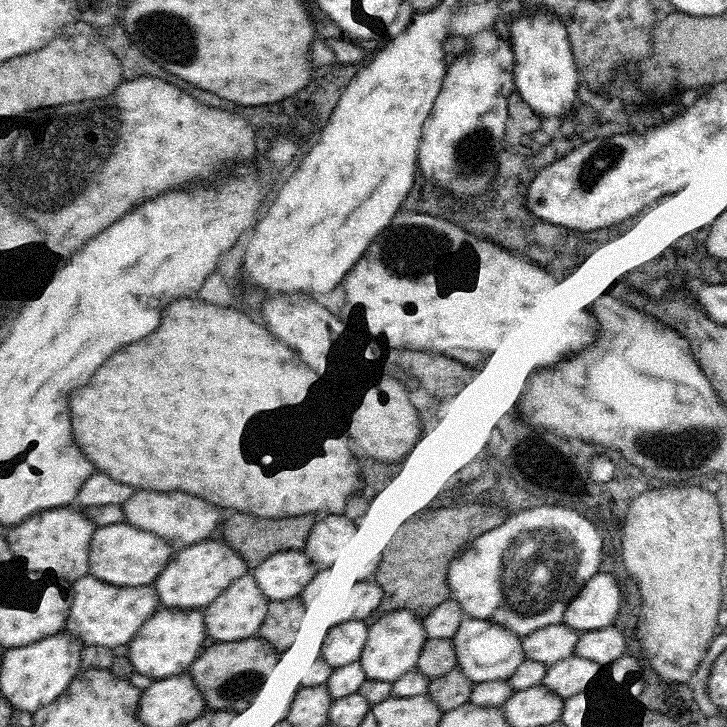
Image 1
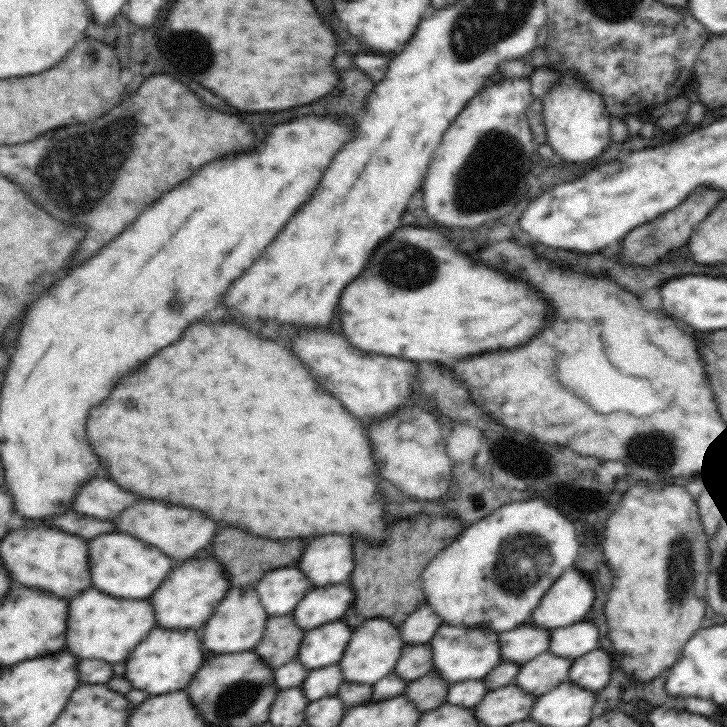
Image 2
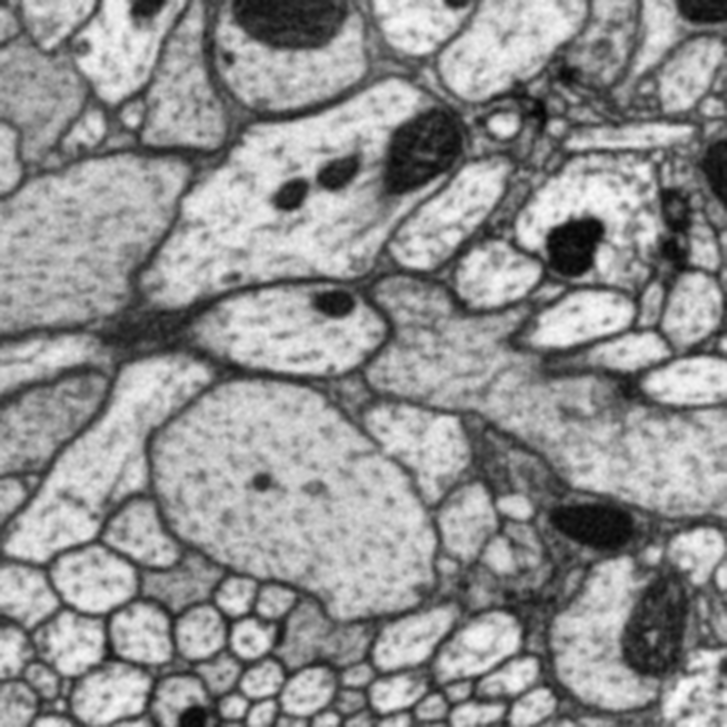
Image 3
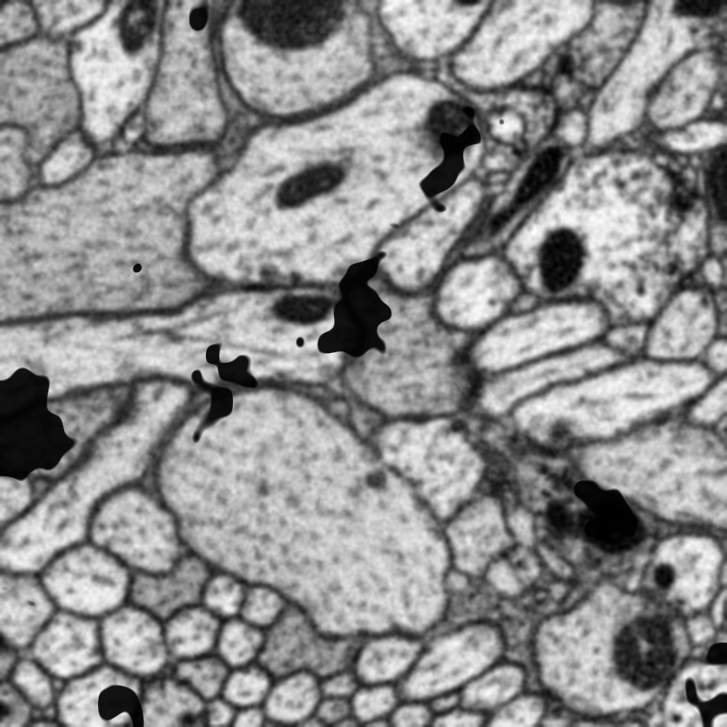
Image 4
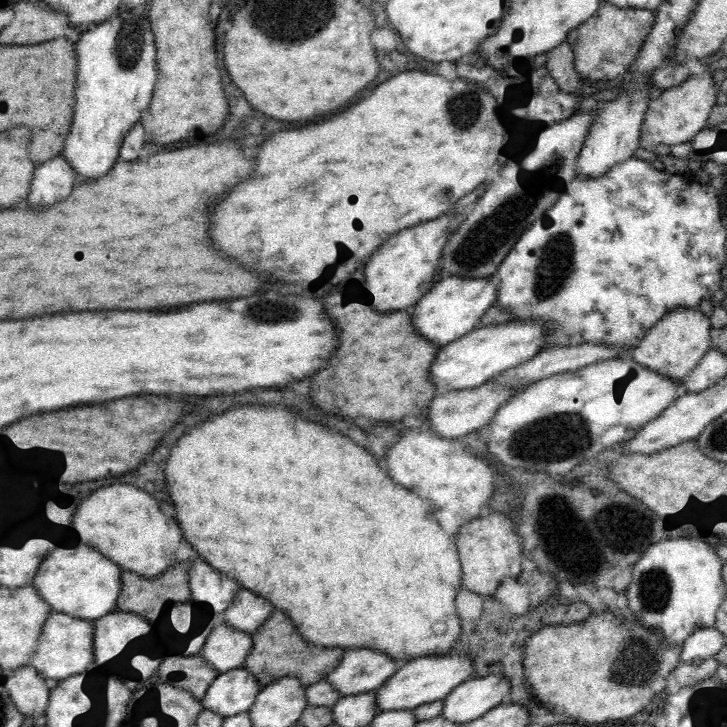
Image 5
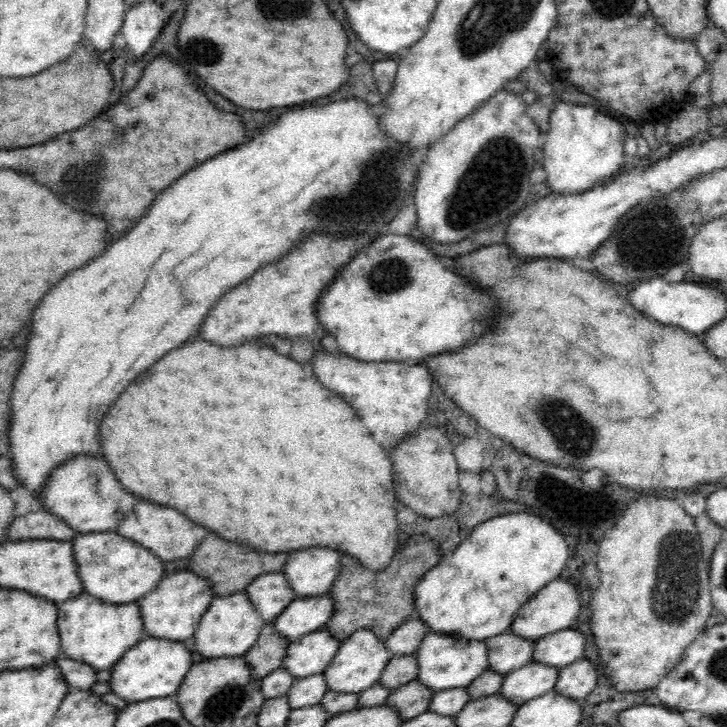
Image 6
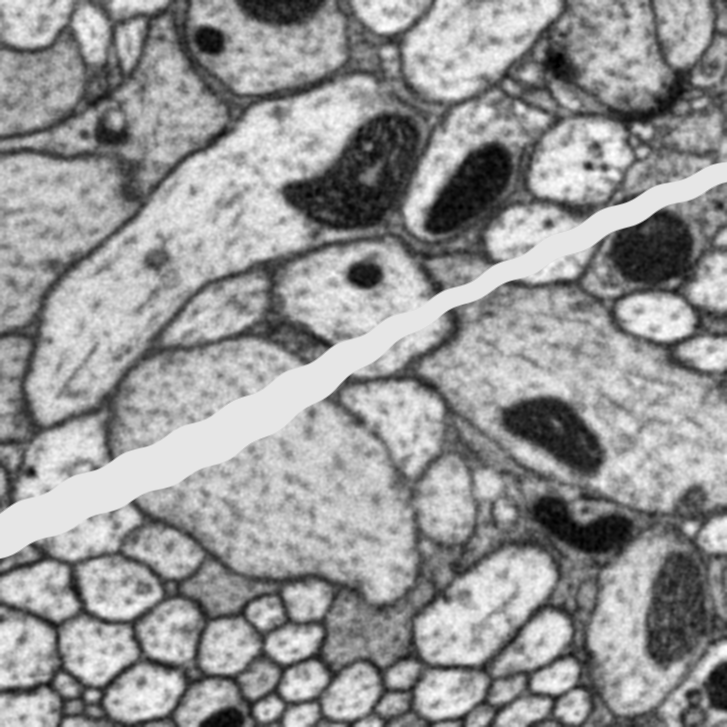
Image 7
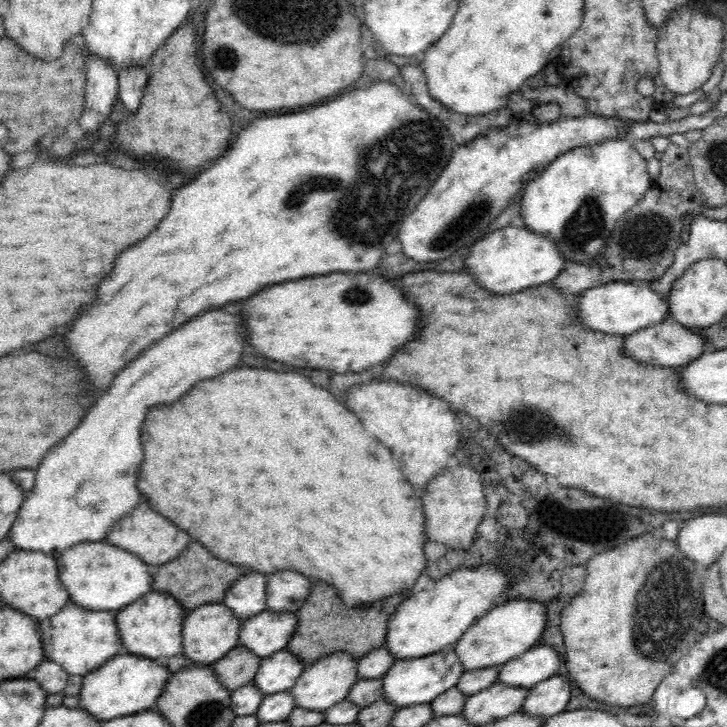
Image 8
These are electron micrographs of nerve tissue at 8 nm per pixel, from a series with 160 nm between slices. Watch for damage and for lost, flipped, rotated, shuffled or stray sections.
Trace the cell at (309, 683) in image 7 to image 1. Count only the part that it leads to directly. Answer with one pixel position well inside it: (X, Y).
(344, 645)

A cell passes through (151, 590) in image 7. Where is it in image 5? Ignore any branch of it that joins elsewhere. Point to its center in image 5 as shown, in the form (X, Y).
(74, 580)

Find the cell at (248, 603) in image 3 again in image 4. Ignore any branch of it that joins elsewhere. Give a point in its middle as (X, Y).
(224, 596)

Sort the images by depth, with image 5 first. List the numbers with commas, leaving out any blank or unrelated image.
5, 4, 3, 8, 7, 6, 2, 1

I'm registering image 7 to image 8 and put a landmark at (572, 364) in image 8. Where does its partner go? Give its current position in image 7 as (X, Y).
(576, 372)

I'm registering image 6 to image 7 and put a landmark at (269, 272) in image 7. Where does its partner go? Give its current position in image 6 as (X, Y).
(278, 291)

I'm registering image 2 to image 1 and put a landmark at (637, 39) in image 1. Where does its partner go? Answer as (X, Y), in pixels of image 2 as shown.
(658, 58)

